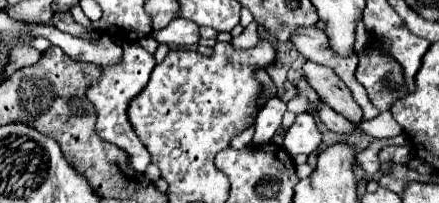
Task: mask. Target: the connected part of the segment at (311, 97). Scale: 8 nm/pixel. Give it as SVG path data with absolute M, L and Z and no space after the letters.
M299 79L297 83L297 95L287 103L287 109L293 113L303 113L303 111L311 111L317 105L317 93L309 87L309 83L305 79Z

